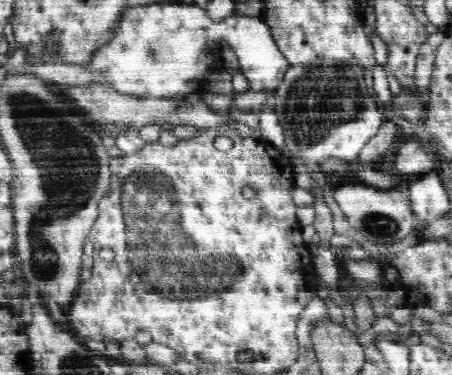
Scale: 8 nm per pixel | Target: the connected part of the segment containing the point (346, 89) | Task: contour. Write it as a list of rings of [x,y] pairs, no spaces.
[[[318,58],[313,64],[295,64],[287,69],[278,91],[272,98],[273,107],[278,115],[278,124],[284,133],[285,145],[297,158],[297,170],[319,175],[320,164],[328,158],[355,160],[363,145],[384,123],[383,111],[377,108],[376,95],[367,89],[363,78],[363,67],[358,63],[341,63],[339,60]]]

